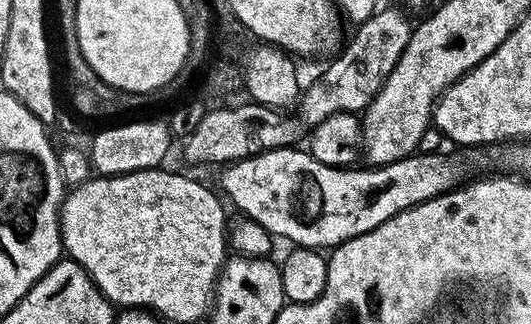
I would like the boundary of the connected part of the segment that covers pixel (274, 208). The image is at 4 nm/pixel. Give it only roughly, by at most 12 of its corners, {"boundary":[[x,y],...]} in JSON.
{"boundary":[[300,147],[219,170],[273,238],[328,251],[465,184],[463,152],[335,169]]}

